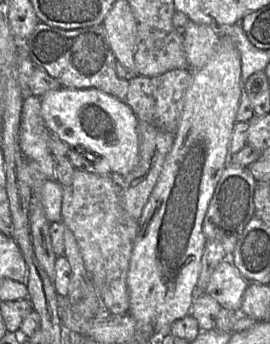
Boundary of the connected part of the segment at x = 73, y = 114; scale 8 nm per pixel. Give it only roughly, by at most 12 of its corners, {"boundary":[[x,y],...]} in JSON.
{"boundary":[[98,89],[40,99],[46,127],[125,177],[139,161],[138,118]]}

